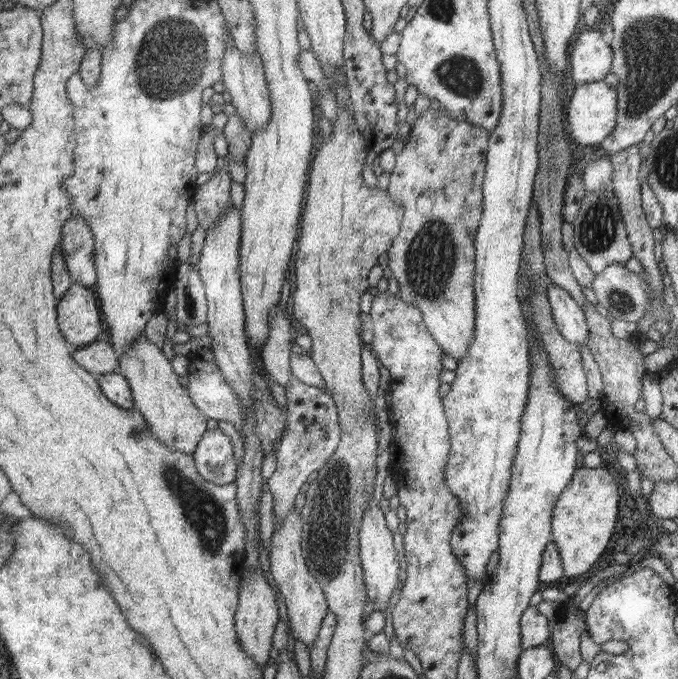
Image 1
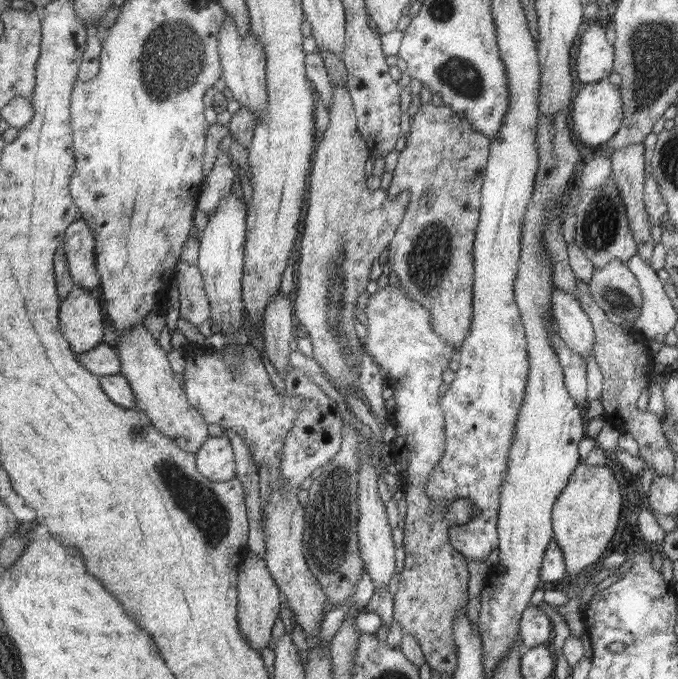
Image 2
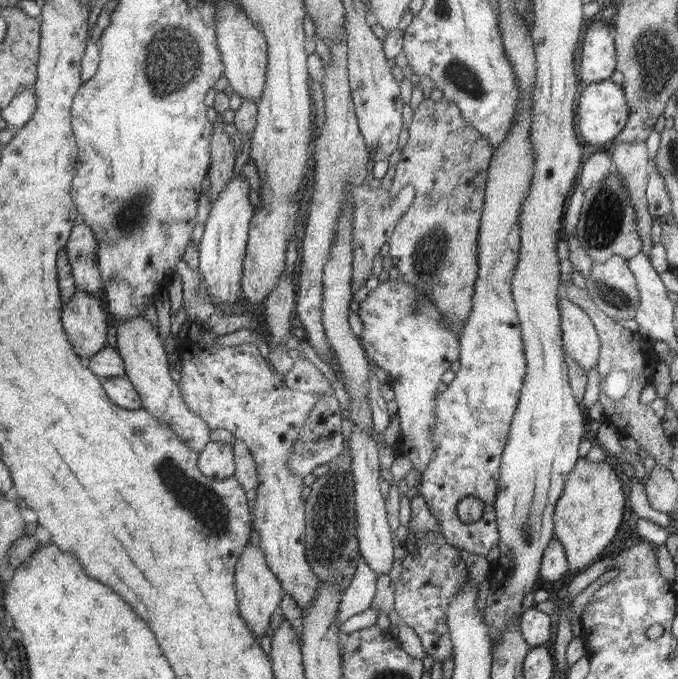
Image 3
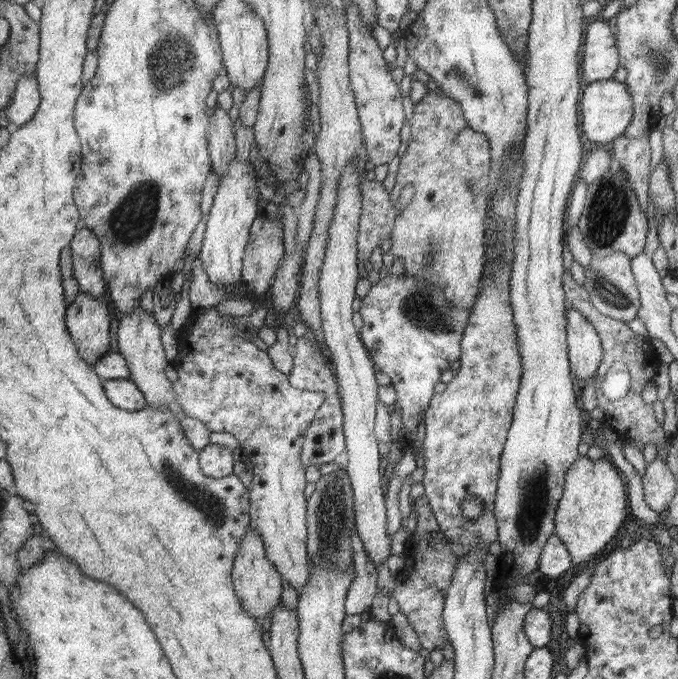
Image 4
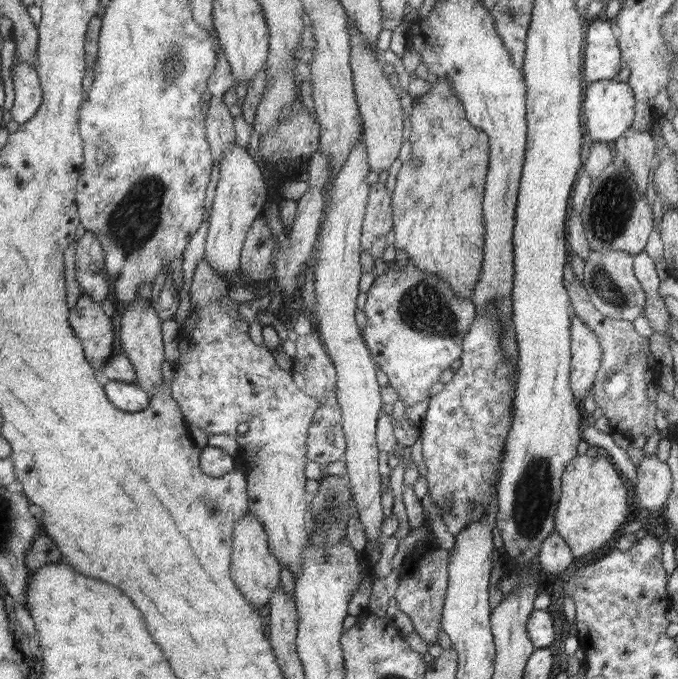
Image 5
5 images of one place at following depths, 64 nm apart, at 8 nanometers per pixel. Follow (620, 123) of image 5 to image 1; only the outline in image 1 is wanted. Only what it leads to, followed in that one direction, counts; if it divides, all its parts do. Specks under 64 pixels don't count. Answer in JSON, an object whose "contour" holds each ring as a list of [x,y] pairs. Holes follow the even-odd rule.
{"contour":[[[606,82],[576,85],[564,106],[566,130],[570,141],[590,150],[594,145],[602,144],[615,131],[618,123],[618,93],[616,88]]]}

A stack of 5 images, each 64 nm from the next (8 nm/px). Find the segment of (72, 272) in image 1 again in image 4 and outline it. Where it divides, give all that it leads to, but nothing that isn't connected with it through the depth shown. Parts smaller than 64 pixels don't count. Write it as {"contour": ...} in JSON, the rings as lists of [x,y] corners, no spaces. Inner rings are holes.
{"contour":[[[80,228],[72,239],[70,255],[72,255],[73,273],[82,293],[96,298],[106,292],[106,277],[102,267],[102,242],[92,229]]]}

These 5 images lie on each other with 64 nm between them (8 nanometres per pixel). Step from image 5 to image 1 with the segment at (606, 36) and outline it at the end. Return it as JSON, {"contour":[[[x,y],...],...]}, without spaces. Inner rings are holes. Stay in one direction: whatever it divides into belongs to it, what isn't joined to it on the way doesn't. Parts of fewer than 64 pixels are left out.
{"contour":[[[582,29],[570,54],[572,82],[582,85],[604,81],[611,72],[612,49],[602,40],[600,30]]]}

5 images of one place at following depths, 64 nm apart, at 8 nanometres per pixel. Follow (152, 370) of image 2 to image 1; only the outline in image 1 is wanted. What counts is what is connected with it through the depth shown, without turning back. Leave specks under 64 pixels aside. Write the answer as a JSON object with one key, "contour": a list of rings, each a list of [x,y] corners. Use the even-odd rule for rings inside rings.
{"contour":[[[145,334],[140,335],[132,343],[131,350],[119,357],[119,366],[120,374],[130,382],[135,408],[146,417],[152,432],[171,449],[194,456],[206,432],[206,415],[188,398],[188,390],[178,382],[178,374],[172,372],[170,360],[162,349],[150,342]]]}

